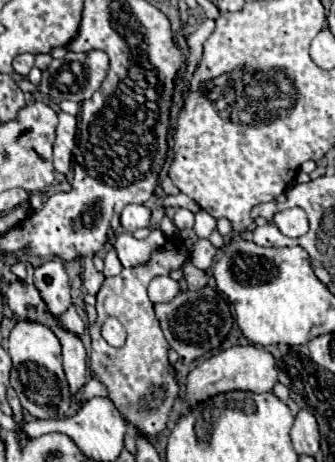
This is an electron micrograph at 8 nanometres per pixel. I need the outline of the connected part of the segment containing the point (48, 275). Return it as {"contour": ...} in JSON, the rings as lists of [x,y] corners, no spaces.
{"contour":[[[48,260],[34,270],[34,280],[40,298],[46,304],[46,312],[52,318],[60,318],[70,308],[70,284],[66,266],[62,260]]]}

